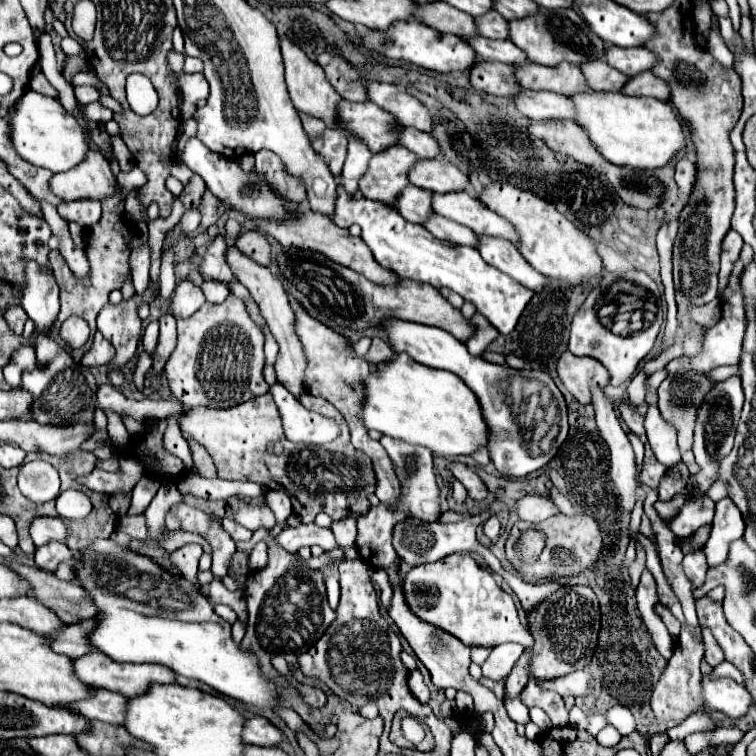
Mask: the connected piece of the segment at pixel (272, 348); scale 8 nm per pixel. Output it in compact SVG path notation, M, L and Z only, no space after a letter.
M268 326L265 328L265 344L264 344L264 353L265 353L265 365L274 365L277 359L277 354L279 351L279 346L275 341L274 337L271 335Z

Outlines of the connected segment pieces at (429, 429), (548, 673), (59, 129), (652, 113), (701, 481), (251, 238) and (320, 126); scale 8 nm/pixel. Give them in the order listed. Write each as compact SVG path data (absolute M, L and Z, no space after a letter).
M395 355L389 363L381 363L377 377L369 375L363 425L383 435L423 445L441 457L471 455L489 443L489 427L481 415L477 395L463 379L449 371L421 365L405 355Z
M569 585L541 601L529 615L529 631L535 639L531 647L529 673L535 679L555 679L583 669L597 647L599 601L589 585Z
M31 89L25 95L21 95L21 99L17 103L17 111L9 119L9 123L13 127L11 137L13 137L13 145L15 145L17 153L25 161L29 161L37 167L45 167L53 173L61 173L61 171L77 167L79 163L85 161L85 157L91 149L89 135L83 129L83 125L79 123L79 119L69 115L65 111L65 107L59 103L59 99L41 95Z
M589 91L573 95L577 109L575 121L589 131L591 141L597 145L607 161L615 165L629 165L639 169L659 169L667 165L687 145L685 127L675 109L653 97L629 97L623 93Z
M735 375L727 381L717 383L713 393L709 393L705 403L701 405L699 415L697 415L697 425L695 425L697 437L695 437L695 445L693 445L693 453L695 453L695 461L699 465L699 473L689 477L687 489L689 489L691 495L707 493L707 489L717 481L719 461L723 457L727 457L733 449L733 437L735 437L737 423L739 423L743 401L745 401L745 397L743 397L743 389L741 389L741 379Z
M245 231L243 235L237 237L235 245L243 253L249 253L251 257L255 257L255 261L261 261L263 265L271 265L271 261L273 261L271 247L269 247L265 235L261 235L259 231Z
M301 113L299 117L303 121L303 127L305 127L305 133L307 133L309 139L315 139L315 137L319 137L325 131L325 123L323 121L317 121L315 117L309 117L305 113Z

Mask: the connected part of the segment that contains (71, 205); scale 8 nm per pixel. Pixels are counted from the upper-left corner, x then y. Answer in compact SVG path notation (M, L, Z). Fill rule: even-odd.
M65 201L57 211L65 221L75 221L81 227L91 227L101 219L101 203L97 201Z

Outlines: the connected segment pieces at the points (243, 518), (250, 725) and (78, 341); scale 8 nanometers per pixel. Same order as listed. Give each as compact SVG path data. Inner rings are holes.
M243 505L235 509L233 519L241 523L243 527L255 531L255 529L273 529L275 527L275 517L269 507L255 507L255 505Z
M253 717L245 723L245 743L259 747L277 747L283 741L283 731L277 729L267 717Z
M69 317L67 321L63 321L63 325L59 327L59 337L71 347L71 349L79 349L85 345L85 341L89 339L89 327L85 325L85 321L81 321L79 317Z

